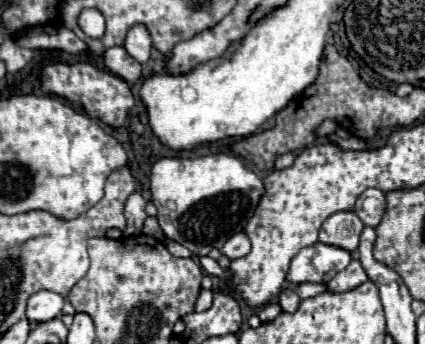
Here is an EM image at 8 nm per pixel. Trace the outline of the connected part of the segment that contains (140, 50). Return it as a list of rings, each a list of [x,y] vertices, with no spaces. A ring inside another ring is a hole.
[[[144,25],[132,27],[132,31],[128,31],[128,53],[138,63],[146,63],[150,59],[150,49],[152,49],[152,41],[148,29]]]

